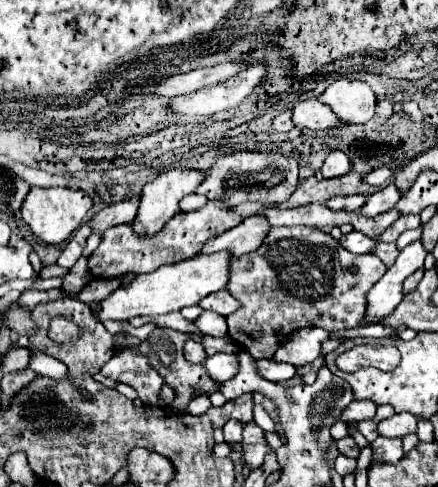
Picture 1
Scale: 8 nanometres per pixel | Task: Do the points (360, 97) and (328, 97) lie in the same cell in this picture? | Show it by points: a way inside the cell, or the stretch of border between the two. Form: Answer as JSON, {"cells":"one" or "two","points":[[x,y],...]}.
{"cells":"one","points":[[344,96]]}

